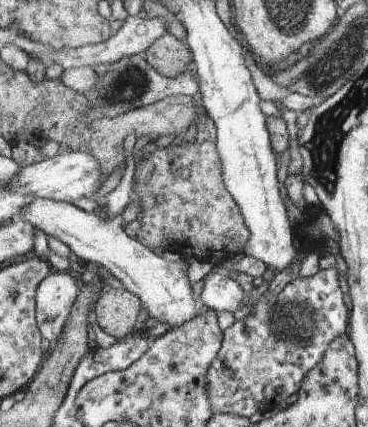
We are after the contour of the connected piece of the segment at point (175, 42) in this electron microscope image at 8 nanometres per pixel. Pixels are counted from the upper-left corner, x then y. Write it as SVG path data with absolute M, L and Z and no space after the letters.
M168 33L145 49L146 61L159 74L165 77L177 77L185 72L194 61L192 49L186 41L177 39Z

